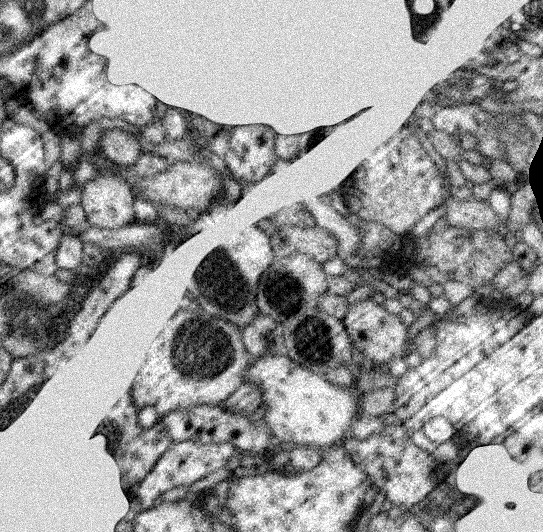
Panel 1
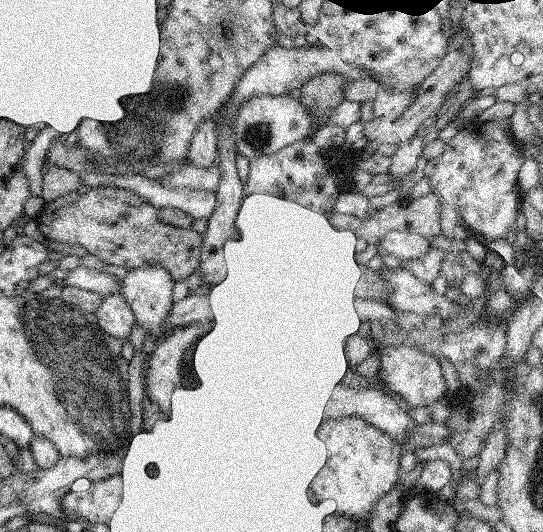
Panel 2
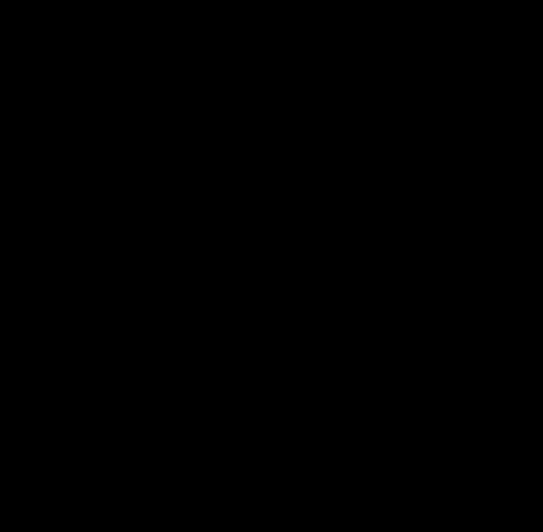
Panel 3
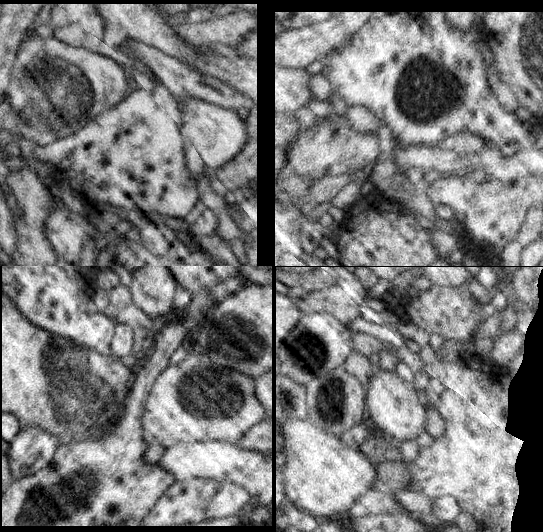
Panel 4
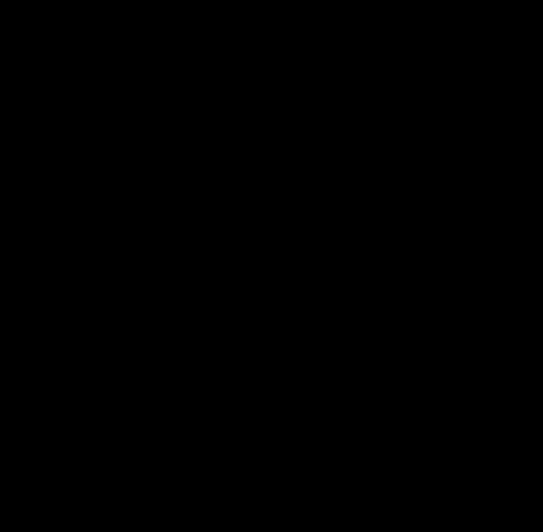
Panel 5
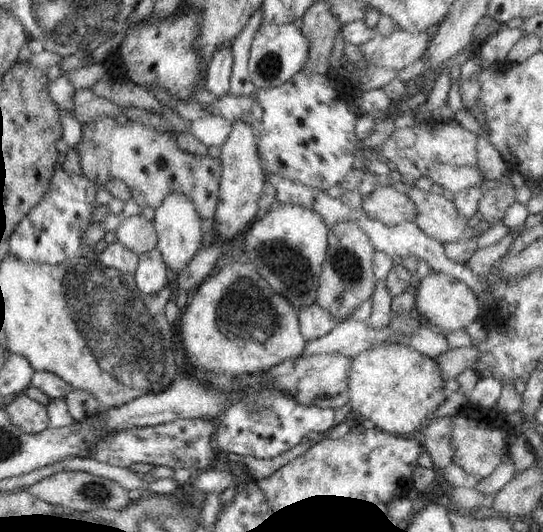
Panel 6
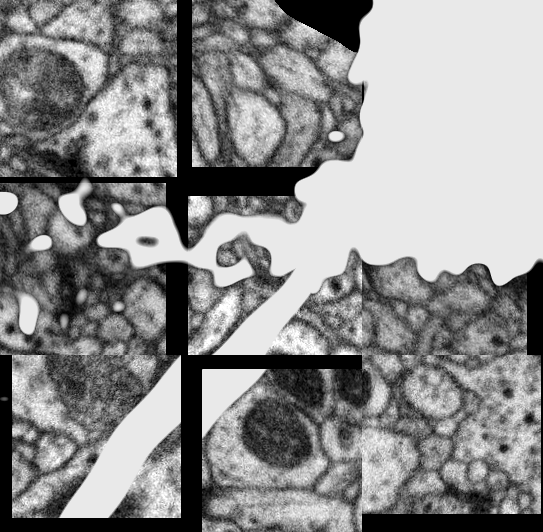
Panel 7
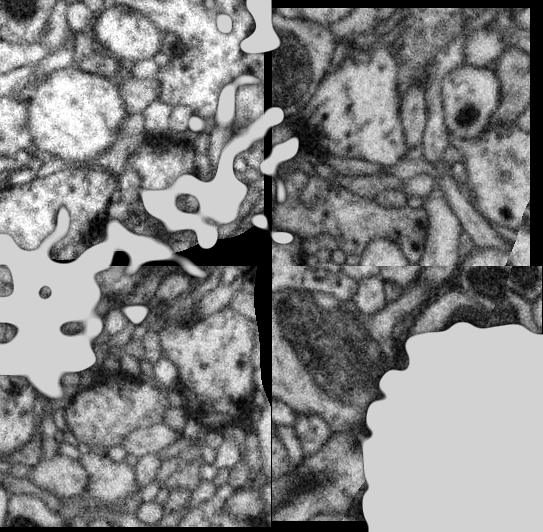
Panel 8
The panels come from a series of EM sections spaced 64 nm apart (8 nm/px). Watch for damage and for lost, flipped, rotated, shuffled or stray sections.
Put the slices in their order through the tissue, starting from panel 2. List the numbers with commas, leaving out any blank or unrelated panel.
2, 6, 8, 7, 4, 1

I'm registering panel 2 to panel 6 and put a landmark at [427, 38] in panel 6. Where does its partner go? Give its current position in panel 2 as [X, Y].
[406, 104]

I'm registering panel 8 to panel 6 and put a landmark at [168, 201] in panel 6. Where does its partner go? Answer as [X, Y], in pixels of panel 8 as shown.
[372, 252]

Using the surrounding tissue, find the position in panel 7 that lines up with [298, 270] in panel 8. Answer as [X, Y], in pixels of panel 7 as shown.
[45, 335]

